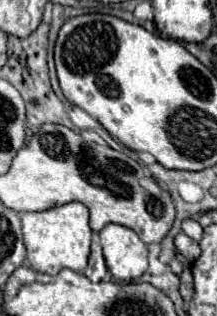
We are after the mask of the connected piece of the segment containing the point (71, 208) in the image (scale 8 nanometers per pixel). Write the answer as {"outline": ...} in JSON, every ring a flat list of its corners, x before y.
{"outline":[[65,203,41,213,23,213,21,223,27,261,33,271,49,275,57,275,61,269,71,269,77,273,85,271,91,245,91,227,89,209,83,203]]}

